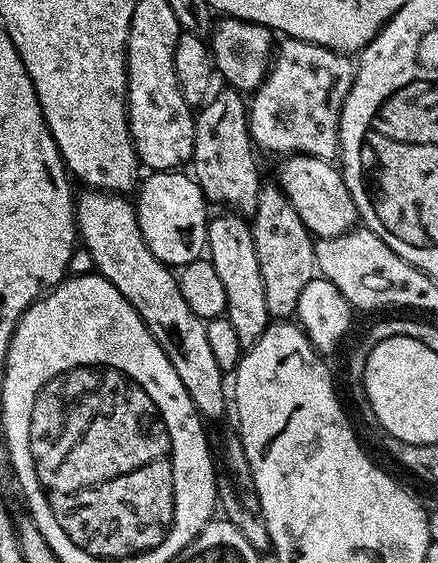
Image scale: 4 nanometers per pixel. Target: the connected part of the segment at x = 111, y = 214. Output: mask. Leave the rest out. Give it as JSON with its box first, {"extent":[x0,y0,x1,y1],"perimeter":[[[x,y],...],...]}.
{"extent":[75,190,228,420],"perimeter":[[[83,190],[75,202],[75,223],[82,247],[92,255],[94,271],[117,286],[133,310],[137,310],[143,324],[169,358],[173,370],[177,370],[177,378],[181,378],[200,417],[215,420],[226,408],[228,411],[228,397],[227,400],[223,397],[225,372],[217,366],[217,358],[213,358],[206,323],[189,310],[176,273],[149,250],[135,217],[134,203],[123,194]]]}

